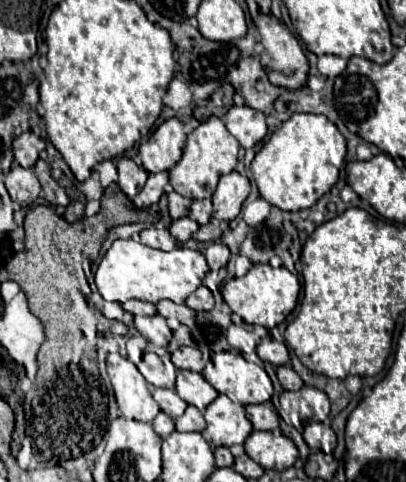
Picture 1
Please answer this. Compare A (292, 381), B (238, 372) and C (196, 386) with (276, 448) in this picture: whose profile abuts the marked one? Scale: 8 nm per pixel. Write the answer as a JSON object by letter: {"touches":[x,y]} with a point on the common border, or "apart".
{"A":"apart","B":"apart","C":"apart"}

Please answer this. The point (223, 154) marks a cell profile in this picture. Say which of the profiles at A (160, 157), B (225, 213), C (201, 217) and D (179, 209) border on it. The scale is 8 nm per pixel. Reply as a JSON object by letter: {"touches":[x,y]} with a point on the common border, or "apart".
{"A":{"touches":[181,154]},"B":{"touches":[218,181]},"C":{"touches":[201,198]},"D":{"touches":[183,195]}}

